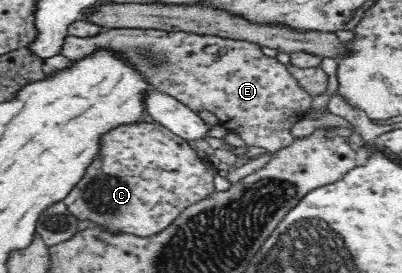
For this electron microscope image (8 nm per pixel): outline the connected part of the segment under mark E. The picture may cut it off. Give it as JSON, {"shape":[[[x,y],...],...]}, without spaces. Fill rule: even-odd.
{"shape":[[[106,29],[93,37],[68,35],[60,54],[75,61],[87,57],[99,48],[117,51],[121,58],[131,61],[133,68],[149,82],[152,89],[177,99],[196,113],[207,110],[215,114],[220,119],[219,124],[228,132],[239,135],[247,147],[257,147],[262,151],[276,152],[289,147],[295,139],[291,135],[291,128],[305,117],[313,103],[313,96],[297,83],[286,65],[275,57],[265,56],[261,52],[262,46],[257,43],[215,35],[193,35],[155,29]]]}

